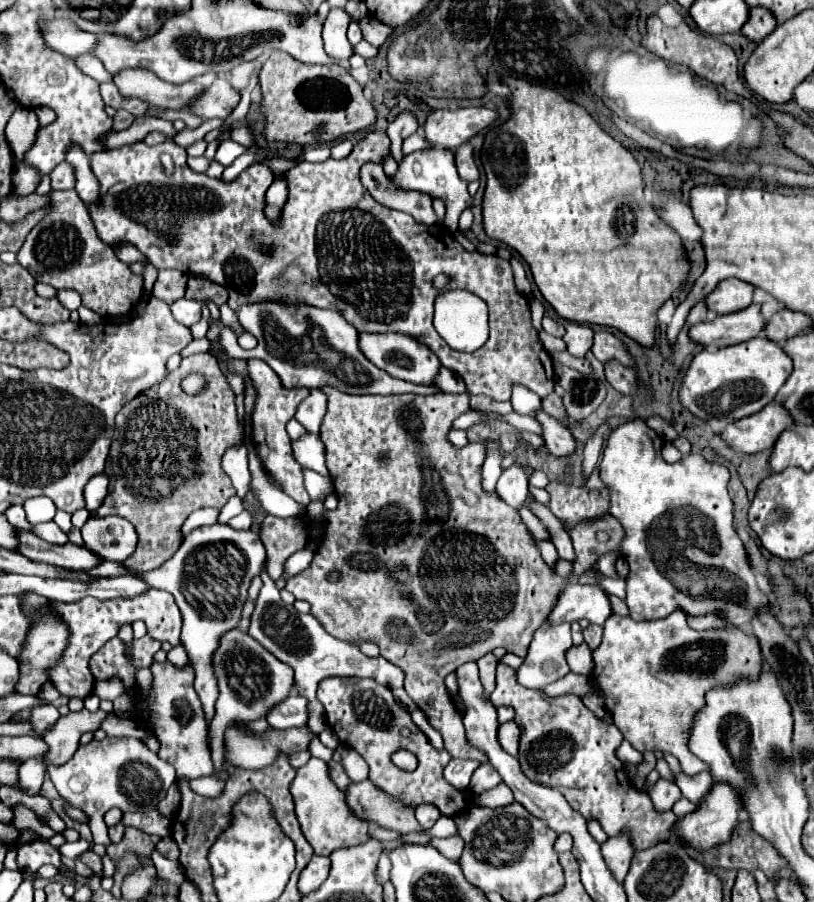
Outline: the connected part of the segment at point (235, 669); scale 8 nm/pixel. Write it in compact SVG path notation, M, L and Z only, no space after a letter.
M233 629L227 635L223 635L219 649L215 651L213 665L215 665L215 675L219 681L219 699L215 705L217 709L215 717L209 723L209 737L211 737L211 758L215 770L219 771L223 768L225 729L235 719L253 721L253 719L265 717L273 705L277 705L291 693L293 671L291 667L275 659L275 655L265 651L255 639L241 633L239 629Z

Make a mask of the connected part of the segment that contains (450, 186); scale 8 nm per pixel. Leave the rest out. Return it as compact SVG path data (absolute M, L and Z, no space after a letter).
M427 147L423 151L413 151L411 155L405 155L403 163L399 165L397 175L393 181L407 191L423 191L431 197L441 197L443 203L447 205L447 215L445 215L445 225L451 227L451 231L457 231L457 221L463 209L471 207L471 195L467 193L467 183L457 173L455 167L455 155L451 149L441 149L441 147Z

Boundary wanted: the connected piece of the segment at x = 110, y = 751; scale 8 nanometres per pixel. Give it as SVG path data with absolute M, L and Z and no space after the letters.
M107 737L103 741L79 745L75 755L65 765L49 765L49 777L63 799L67 799L71 805L83 809L89 815L93 843L109 847L111 841L105 839L103 823L105 811L109 811L111 807L117 807L125 813L155 809L175 781L175 769L163 759L159 759L157 753L149 751L149 747L139 739Z

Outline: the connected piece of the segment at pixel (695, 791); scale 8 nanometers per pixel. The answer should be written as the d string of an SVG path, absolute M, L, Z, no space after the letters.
M707 771L699 773L699 775L693 775L693 777L685 775L685 773L679 773L679 775L675 775L675 779L677 779L677 785L679 785L683 797L693 801L695 805L701 803L701 799L711 791L711 787L715 783L713 777Z

